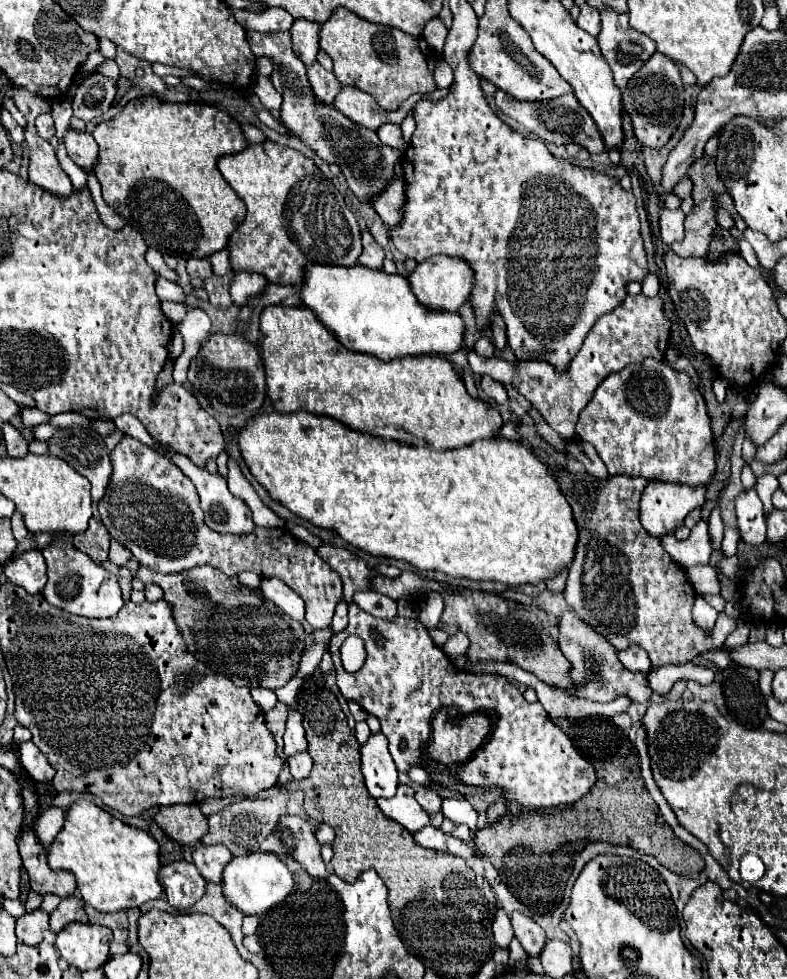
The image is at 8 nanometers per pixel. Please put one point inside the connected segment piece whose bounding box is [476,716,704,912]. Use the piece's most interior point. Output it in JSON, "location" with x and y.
{"location":[618,809]}

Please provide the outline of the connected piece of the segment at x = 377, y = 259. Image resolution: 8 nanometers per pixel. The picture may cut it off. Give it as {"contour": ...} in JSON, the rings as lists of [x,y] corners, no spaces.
{"contour":[[[364,232],[362,234],[362,244],[364,244],[364,250],[362,250],[358,262],[362,266],[380,270],[382,268],[382,260],[384,260],[384,250],[376,244],[376,240],[370,236],[370,232]]]}

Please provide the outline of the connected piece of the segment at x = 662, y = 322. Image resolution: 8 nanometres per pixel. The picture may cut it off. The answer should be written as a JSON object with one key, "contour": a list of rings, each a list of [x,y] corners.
{"contour":[[[644,294],[626,296],[626,300],[610,314],[600,316],[600,320],[588,332],[582,348],[572,358],[568,370],[558,372],[548,360],[504,360],[502,356],[484,358],[474,350],[468,352],[470,368],[476,376],[492,376],[500,384],[512,384],[532,406],[544,416],[544,420],[564,438],[574,436],[574,428],[580,412],[592,400],[598,384],[612,372],[620,372],[632,362],[640,362],[646,356],[664,360],[668,348],[672,322],[664,312],[660,296],[646,298]]]}

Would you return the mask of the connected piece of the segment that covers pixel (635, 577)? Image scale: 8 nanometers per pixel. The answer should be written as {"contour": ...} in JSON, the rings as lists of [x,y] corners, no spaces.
{"contour":[[[558,472],[558,484],[574,510],[574,520],[580,530],[576,562],[572,562],[572,568],[568,570],[564,598],[568,608],[574,610],[584,624],[592,626],[618,650],[638,644],[648,652],[654,668],[666,664],[686,664],[692,662],[692,658],[696,658],[700,652],[724,646],[726,636],[736,628],[736,620],[724,616],[722,622],[718,622],[718,626],[712,630],[702,630],[696,626],[692,618],[692,604],[696,594],[688,582],[686,570],[664,550],[662,540],[650,536],[640,524],[640,494],[648,480],[632,476],[596,478],[588,472]]]}

